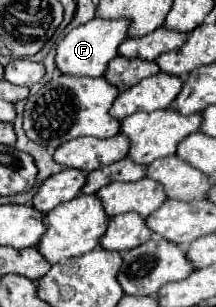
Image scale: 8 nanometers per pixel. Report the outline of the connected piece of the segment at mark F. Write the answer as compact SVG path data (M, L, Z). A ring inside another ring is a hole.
M94 17L88 23L72 29L62 39L62 43L58 45L56 65L66 75L86 75L86 77L104 75L104 67L108 67L110 59L118 55L118 47L126 37L128 37L128 19L100 19L100 17Z

